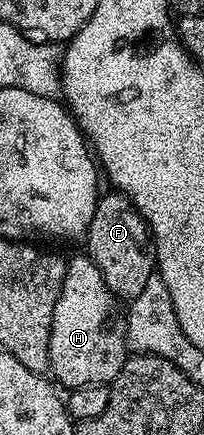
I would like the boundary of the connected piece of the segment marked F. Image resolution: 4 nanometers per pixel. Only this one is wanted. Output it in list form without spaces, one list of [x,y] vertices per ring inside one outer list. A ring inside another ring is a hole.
[[[102,194],[95,205],[87,236],[87,254],[99,273],[103,273],[103,281],[107,281],[111,293],[118,300],[131,301],[139,297],[143,285],[147,285],[147,277],[155,273],[155,251],[150,246],[151,236],[145,219],[124,195],[112,194]]]

